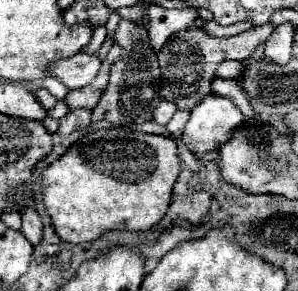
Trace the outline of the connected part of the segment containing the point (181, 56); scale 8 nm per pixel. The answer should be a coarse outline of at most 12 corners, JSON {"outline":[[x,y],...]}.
{"outline":[[176,32],[160,50],[162,98],[192,110],[224,60],[246,60],[274,32]]}

